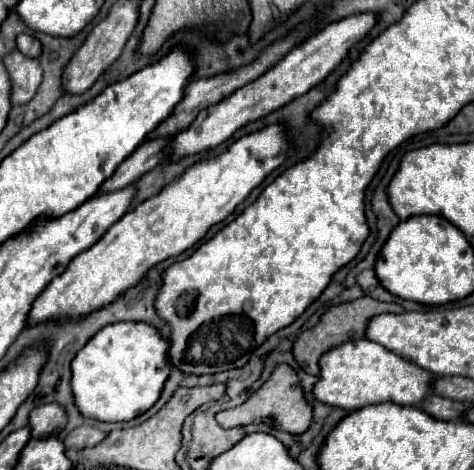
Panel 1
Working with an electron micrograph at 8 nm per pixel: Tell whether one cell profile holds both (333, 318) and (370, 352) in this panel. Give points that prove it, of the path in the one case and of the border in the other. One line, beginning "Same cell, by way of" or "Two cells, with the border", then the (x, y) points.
Two cells, with the border (318, 377), (320, 374), (319, 360), (325, 352), (350, 339), (356, 340)

